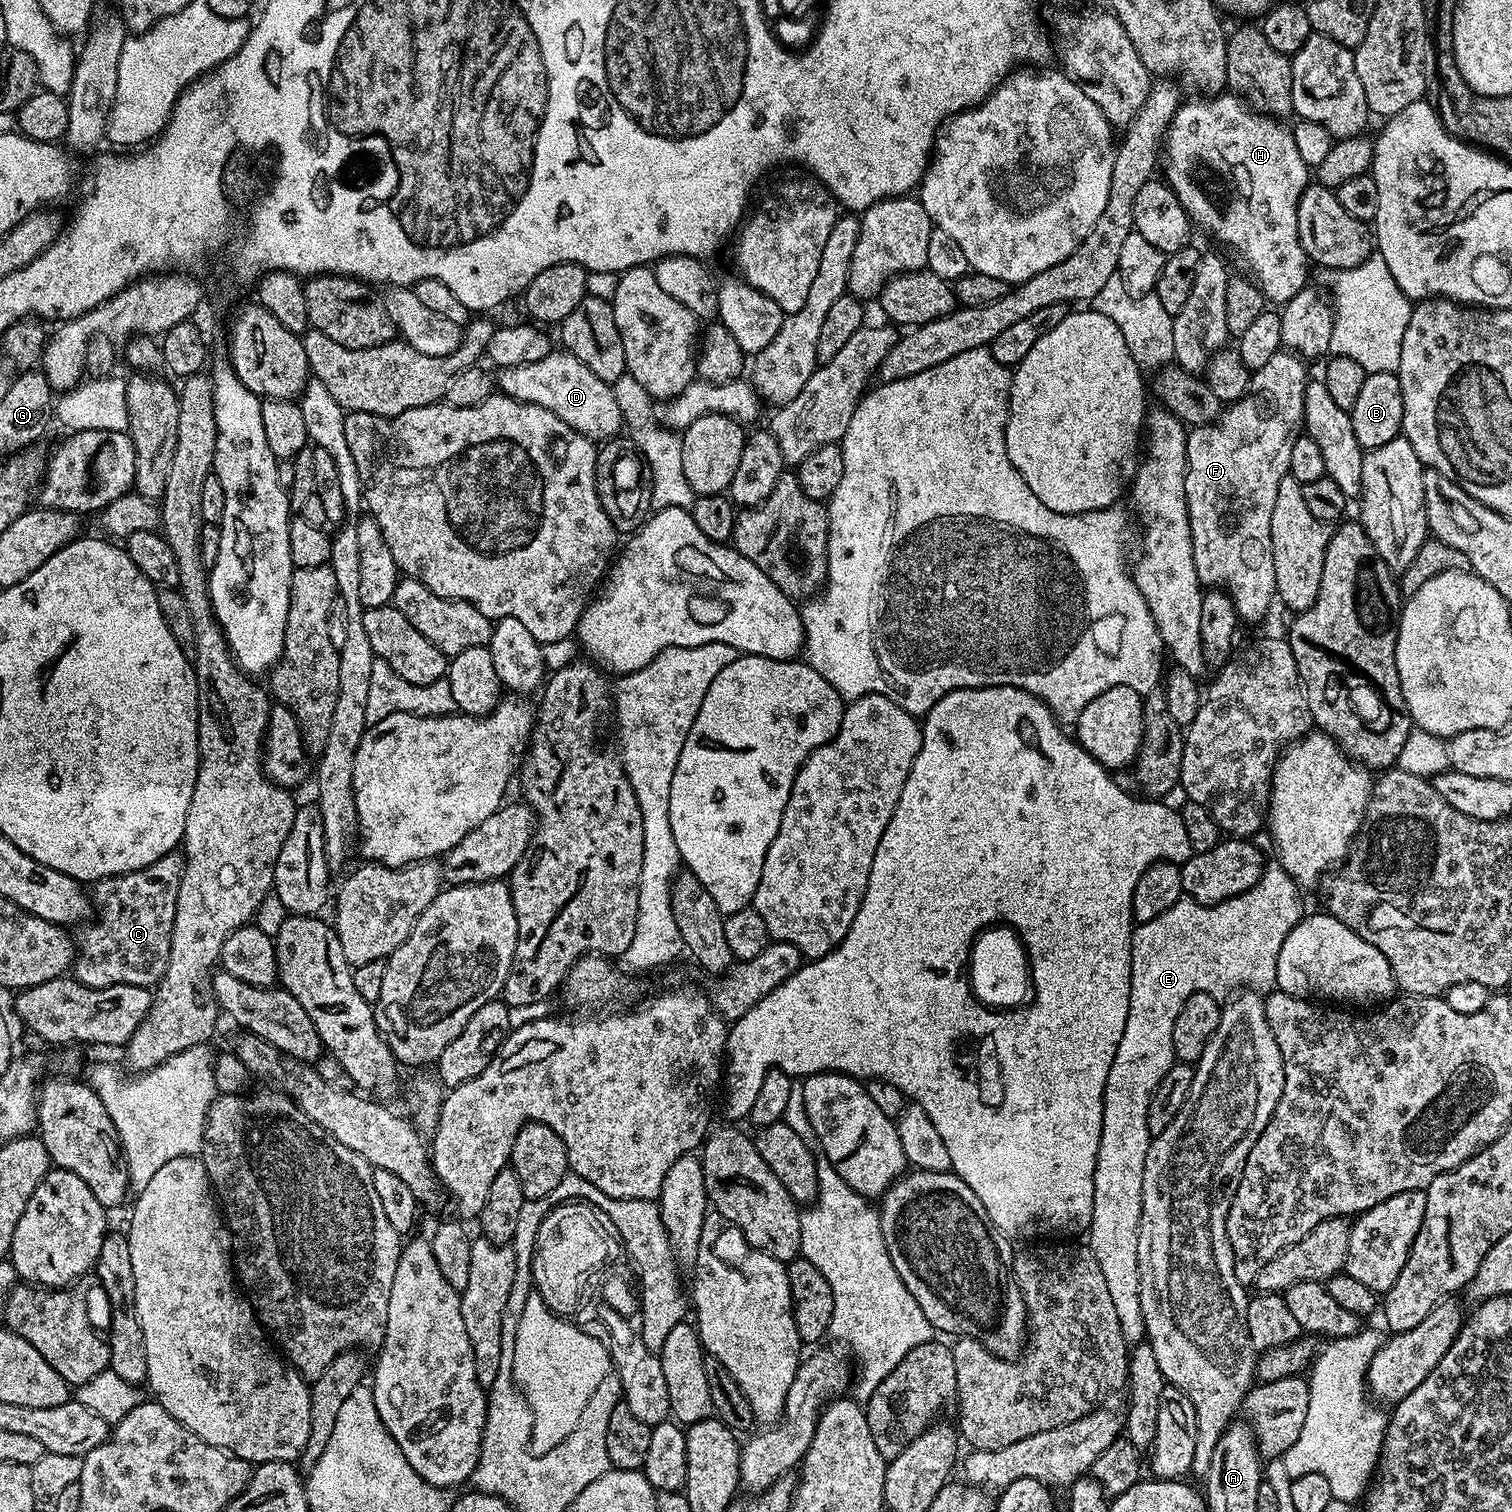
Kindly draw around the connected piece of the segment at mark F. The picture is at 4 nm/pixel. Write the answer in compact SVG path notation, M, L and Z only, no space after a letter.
M1281 350L1274 354L1274 358L1270 358L1270 362L1266 362L1266 366L1255 369L1251 373L1250 379L1248 381L1248 389L1246 394L1241 400L1235 400L1230 405L1227 405L1221 411L1220 417L1215 420L1212 424L1203 424L1197 428L1192 428L1188 433L1188 441L1186 442L1186 474L1184 475L1184 485L1186 486L1186 502L1188 503L1188 525L1190 526L1190 538L1192 539L1192 557L1194 558L1194 570L1198 574L1201 585L1211 586L1216 590L1223 590L1227 592L1229 598L1234 602L1236 607L1237 617L1241 621L1244 620L1260 620L1268 612L1268 607L1271 606L1272 600L1274 604L1274 597L1276 596L1276 579L1274 578L1274 550L1272 549L1272 543L1270 542L1270 518L1274 514L1274 501L1278 499L1278 485L1282 482L1282 478L1288 475L1288 467L1290 466L1290 449L1294 447L1294 442L1298 437L1304 432L1304 398L1306 396L1306 386L1310 379L1310 373L1307 372L1305 361L1301 357L1297 356L1295 352L1289 352L1287 350Z

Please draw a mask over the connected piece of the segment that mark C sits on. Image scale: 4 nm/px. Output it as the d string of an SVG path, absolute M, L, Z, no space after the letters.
M183 855L158 858L142 870L95 881L90 900L96 921L81 934L74 948L74 979L91 988L129 984L148 988L160 983L170 958L170 934L178 902Z

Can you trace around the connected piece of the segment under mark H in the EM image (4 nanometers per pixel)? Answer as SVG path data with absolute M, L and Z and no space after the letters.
M1216 94L1213 95L1211 98L1204 98L1208 100L1192 100L1189 102L1189 104L1188 101L1181 103L1180 109L1176 111L1176 113L1174 114L1174 118L1170 121L1170 123L1168 123L1168 130L1164 133L1162 137L1162 172L1164 168L1165 174L1163 173L1163 175L1166 177L1166 183L1168 183L1168 185L1171 186L1171 188L1174 189L1177 194L1179 194L1179 198L1181 202L1184 203L1184 208L1185 210L1187 210L1193 225L1200 227L1201 224L1201 226L1204 227L1210 235L1217 236L1217 238L1220 239L1221 242L1224 244L1229 244L1229 246L1232 247L1233 250L1236 251L1237 254L1240 255L1241 258L1244 259L1250 267L1252 267L1253 273L1251 272L1251 275L1254 277L1256 283L1259 284L1260 291L1264 293L1265 297L1267 297L1267 299L1271 301L1271 303L1272 300L1274 303L1276 303L1273 305L1282 306L1287 302L1287 300L1289 300L1290 298L1294 298L1294 294L1298 294L1309 283L1308 268L1310 269L1310 261L1308 256L1302 250L1302 242L1298 238L1298 202L1302 198L1304 189L1307 188L1310 183L1310 169L1308 164L1306 162L1302 162L1302 157L1298 155L1298 146L1294 146L1294 138L1292 137L1291 127L1285 126L1285 128L1283 128L1283 126L1280 125L1283 123L1281 123L1279 119L1270 116L1264 116L1260 112L1253 112L1252 109L1249 108L1248 105L1245 104L1244 101L1235 94L1227 94L1228 96L1224 95L1225 94Z

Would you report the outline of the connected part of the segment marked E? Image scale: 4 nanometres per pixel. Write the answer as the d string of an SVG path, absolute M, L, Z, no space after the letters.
M1272 862L1265 867L1260 876L1260 880L1250 890L1238 894L1229 900L1223 900L1221 904L1200 904L1191 898L1182 898L1170 906L1158 918L1150 918L1150 922L1136 924L1132 930L1132 969L1130 970L1130 1014L1126 1014L1126 1030L1122 1030L1122 1042L1118 1042L1118 1054L1114 1054L1114 1066L1110 1066L1110 1078L1106 1078L1106 1090L1104 1091L1104 1109L1102 1110L1102 1138L1098 1146L1098 1158L1096 1159L1096 1169L1094 1170L1094 1210L1090 1221L1090 1232L1092 1228L1092 1240L1090 1247L1092 1253L1098 1258L1102 1266L1102 1274L1106 1274L1106 1286L1110 1289L1110 1298L1114 1301L1114 1311L1118 1313L1118 1322L1122 1326L1122 1338L1127 1340L1129 1345L1135 1346L1145 1339L1144 1319L1142 1318L1142 1294L1140 1293L1140 1271L1138 1270L1138 1230L1140 1229L1140 1215L1142 1214L1142 1174L1144 1173L1144 1163L1148 1153L1148 1145L1152 1142L1152 1131L1148 1129L1148 1111L1150 1110L1150 1098L1154 1090L1162 1082L1162 1078L1172 1069L1174 1057L1174 1018L1178 1018L1178 1010L1190 998L1190 994L1195 992L1212 992L1214 986L1211 980L1233 980L1244 990L1252 989L1261 994L1267 993L1275 985L1276 971L1278 970L1278 950L1282 950L1282 942L1290 930L1302 919L1300 912L1301 889L1292 881L1290 874L1285 868L1281 868L1279 863Z

